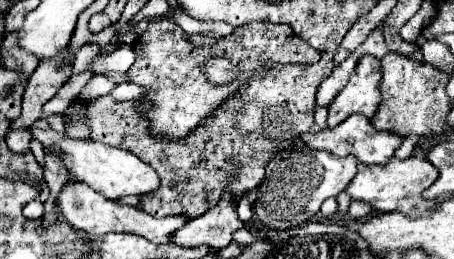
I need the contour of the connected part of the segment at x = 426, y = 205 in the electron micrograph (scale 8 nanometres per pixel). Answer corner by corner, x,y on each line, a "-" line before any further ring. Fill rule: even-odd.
390,157
386,165
358,165
356,177
346,187
346,193
352,201
368,203
376,213
402,213
402,215
420,215
434,207
436,201
422,199
422,191
430,187
438,177
436,167
424,157
396,159

